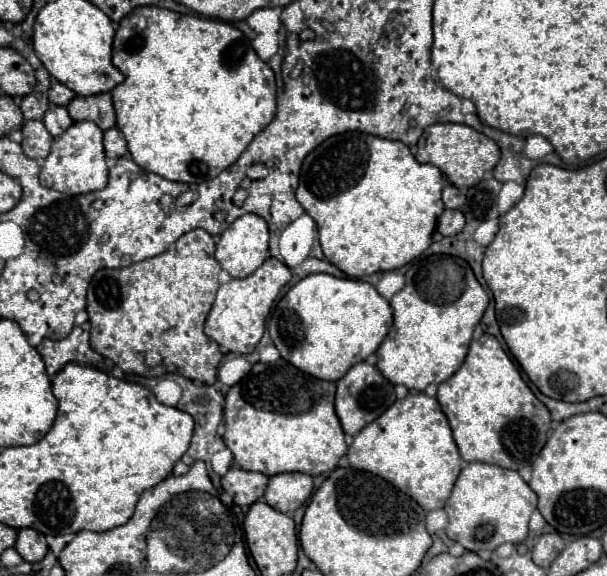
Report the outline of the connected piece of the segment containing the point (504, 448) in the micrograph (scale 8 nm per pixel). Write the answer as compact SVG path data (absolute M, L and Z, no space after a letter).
M489 333L481 335L477 341L471 341L465 363L453 377L439 385L437 401L451 423L455 443L465 461L483 461L519 471L521 467L533 463L547 441L547 431L551 427L551 415L547 413L547 407L533 395L509 355L503 351L501 343Z

